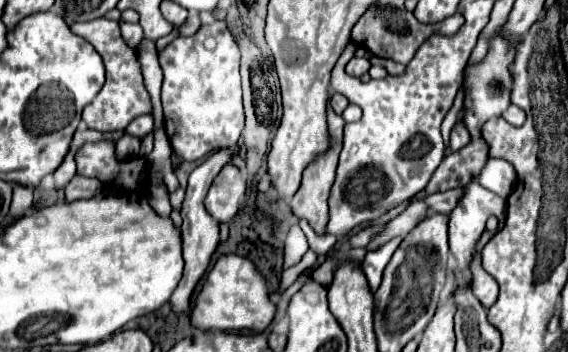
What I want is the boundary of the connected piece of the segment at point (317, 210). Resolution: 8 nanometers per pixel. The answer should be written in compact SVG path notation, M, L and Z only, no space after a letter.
M331 108L327 112L327 122L331 126L331 136L335 138L333 142L333 148L315 158L315 162L311 166L307 166L307 170L303 172L303 182L301 182L301 188L293 194L293 198L289 200L289 208L291 212L297 216L297 218L305 218L309 222L309 226L315 230L317 236L323 236L327 232L327 222L329 222L329 208L327 208L327 198L329 198L329 192L331 192L331 186L335 182L335 170L337 170L337 156L339 156L339 150L341 150L341 138L343 138L343 126L345 126L345 120L341 116L337 116Z

